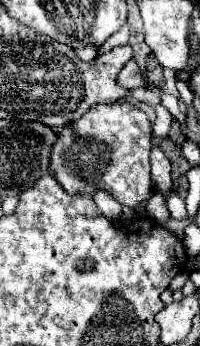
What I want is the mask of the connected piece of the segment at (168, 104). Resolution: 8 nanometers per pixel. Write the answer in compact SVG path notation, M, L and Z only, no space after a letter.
M162 94L162 104L164 104L164 108L168 108L172 114L174 114L174 118L178 118L180 120L180 126L182 126L182 132L184 132L184 114L180 112L180 106L178 106L178 98L176 96L170 96L170 94Z

